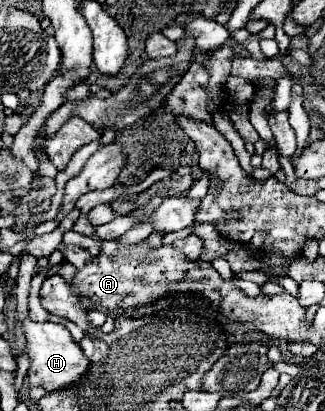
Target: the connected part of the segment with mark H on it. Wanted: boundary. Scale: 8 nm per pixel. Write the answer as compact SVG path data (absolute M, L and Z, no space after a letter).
M24 319L22 331L24 331L24 339L26 339L24 351L30 359L30 369L28 369L26 379L32 387L42 385L46 391L62 389L62 387L76 383L76 379L80 379L86 373L88 359L82 355L82 349L78 347L78 343L72 341L66 327L62 327L58 323L50 323L50 321L34 323L32 319Z

